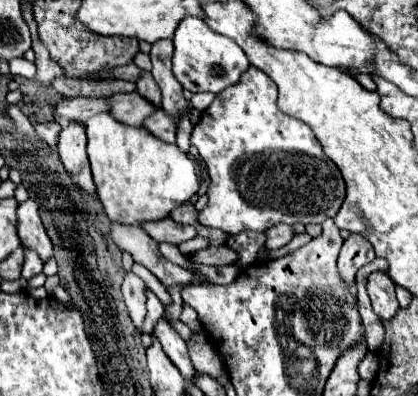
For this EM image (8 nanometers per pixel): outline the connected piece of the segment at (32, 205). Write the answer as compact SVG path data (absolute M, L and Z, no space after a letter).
M26 199L18 205L18 237L22 245L36 251L42 261L52 257L52 241L38 215L38 205L34 199Z

